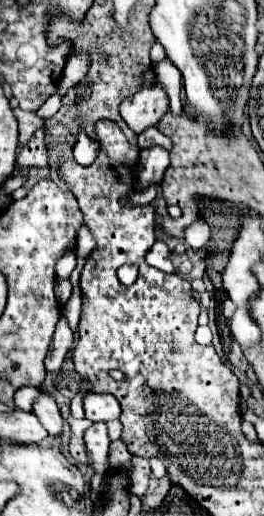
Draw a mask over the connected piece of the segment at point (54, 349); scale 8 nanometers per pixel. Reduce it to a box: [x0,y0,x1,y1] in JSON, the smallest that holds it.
[45,313,73,371]

